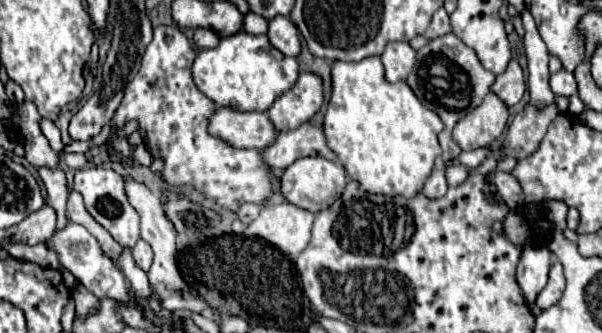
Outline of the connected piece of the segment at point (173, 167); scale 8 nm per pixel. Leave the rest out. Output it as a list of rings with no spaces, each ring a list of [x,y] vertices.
[[[176,26],[154,28],[154,38],[142,56],[142,66],[126,86],[112,124],[122,126],[128,120],[140,122],[144,142],[150,154],[164,162],[162,178],[170,186],[190,184],[206,198],[234,212],[238,210],[238,202],[262,204],[274,192],[270,168],[258,150],[238,150],[208,134],[208,118],[216,106],[192,80],[194,56],[196,52],[188,38]]]

